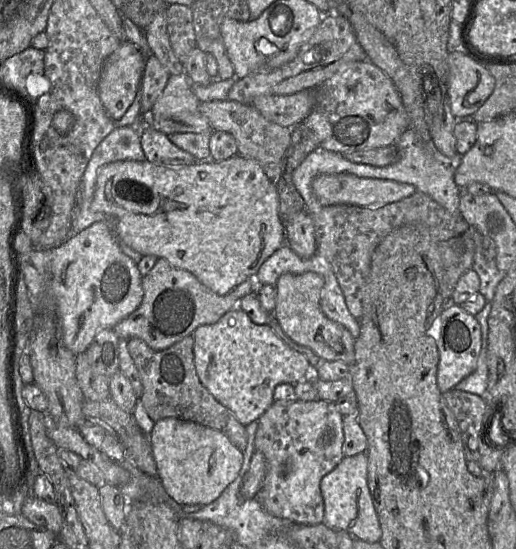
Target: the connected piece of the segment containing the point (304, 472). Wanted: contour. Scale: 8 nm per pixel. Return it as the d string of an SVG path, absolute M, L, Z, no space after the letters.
M274 401L258 419L255 435L255 450L261 452L267 462L267 471L261 489L254 498L271 515L297 524L317 525L324 520L324 501L321 493L321 480L342 460L343 416L335 403L317 401Z

